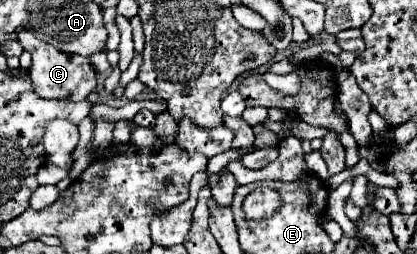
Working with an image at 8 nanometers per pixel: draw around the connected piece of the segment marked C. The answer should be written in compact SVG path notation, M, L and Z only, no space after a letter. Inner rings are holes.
M18 29L18 41L32 55L32 67L28 69L32 77L34 91L44 99L60 99L60 101L84 101L96 89L96 71L90 65L88 57L74 53L60 53L52 45L34 37L34 33L26 29Z

